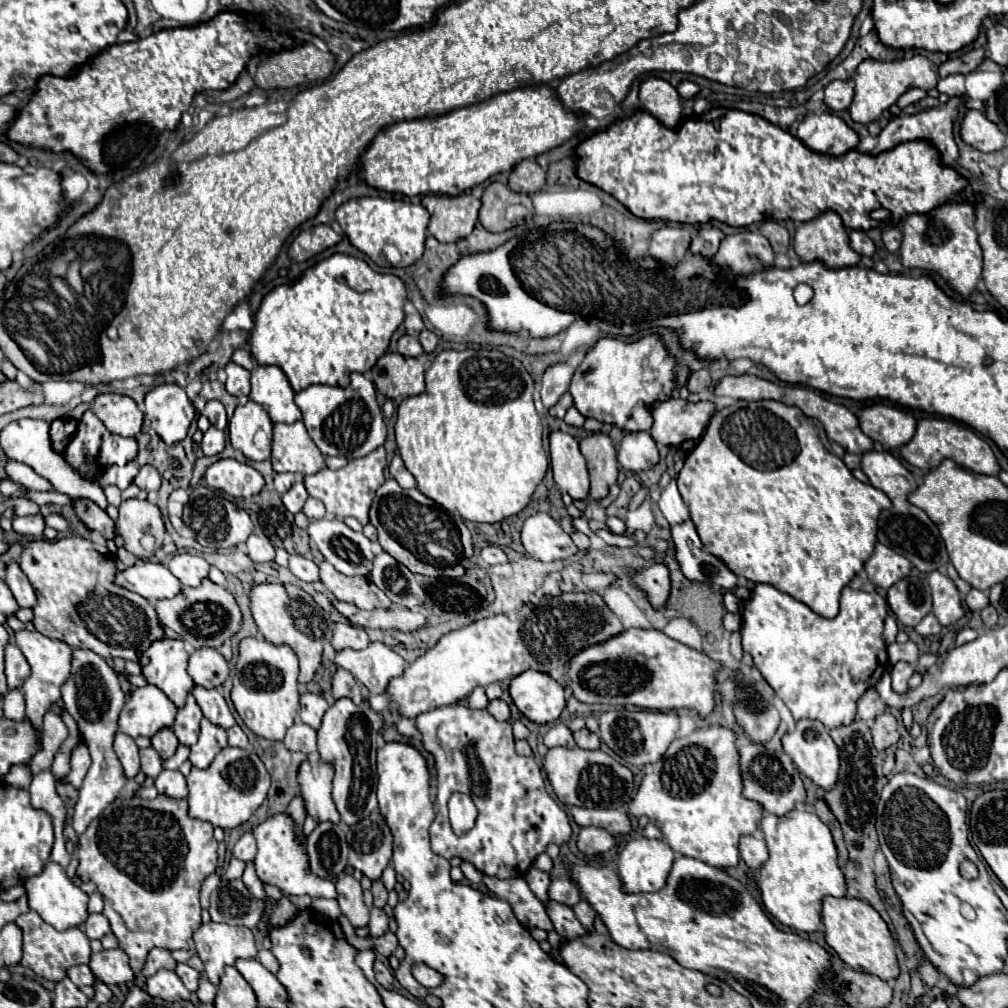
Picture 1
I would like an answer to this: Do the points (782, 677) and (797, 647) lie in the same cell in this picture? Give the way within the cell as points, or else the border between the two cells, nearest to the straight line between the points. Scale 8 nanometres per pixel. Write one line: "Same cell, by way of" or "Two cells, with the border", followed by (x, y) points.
Same cell, by way of (785, 661)

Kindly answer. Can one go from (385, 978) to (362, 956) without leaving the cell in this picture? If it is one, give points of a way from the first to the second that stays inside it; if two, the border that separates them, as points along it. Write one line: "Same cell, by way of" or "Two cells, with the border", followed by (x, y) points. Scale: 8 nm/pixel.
Two cells, with the border (375, 983), (374, 964), (375, 960), (379, 958)

